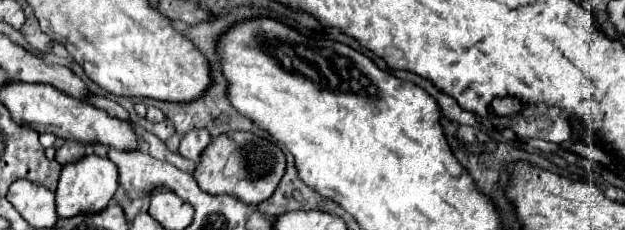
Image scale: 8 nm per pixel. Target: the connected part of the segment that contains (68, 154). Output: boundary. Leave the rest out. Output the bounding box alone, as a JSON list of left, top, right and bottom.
[56,141,88,165]

